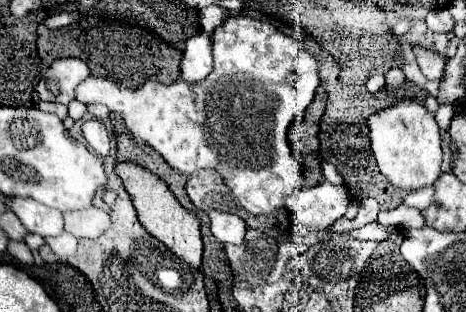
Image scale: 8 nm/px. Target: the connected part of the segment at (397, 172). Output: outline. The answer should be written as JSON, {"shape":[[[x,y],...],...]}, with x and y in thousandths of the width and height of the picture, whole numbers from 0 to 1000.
{"shape":[[[856,324],[835,349],[809,356],[788,381],[796,484],[809,503],[813,548],[852,606],[908,606],[933,593],[946,567],[946,433],[933,375],[895,324]]]}

